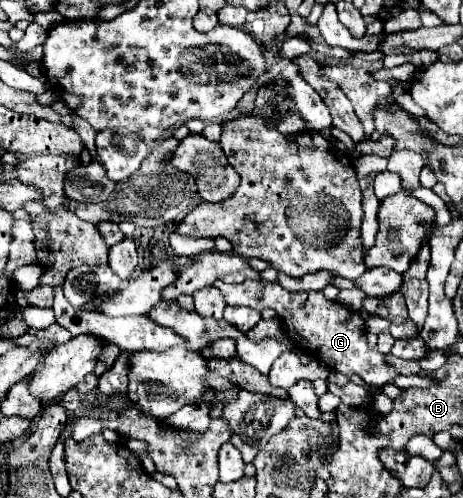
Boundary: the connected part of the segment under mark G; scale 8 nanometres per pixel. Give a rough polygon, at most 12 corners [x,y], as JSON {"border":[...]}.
{"border":[[216,282],[226,304],[272,308],[290,340],[346,376],[398,372],[360,312],[278,282]]}

